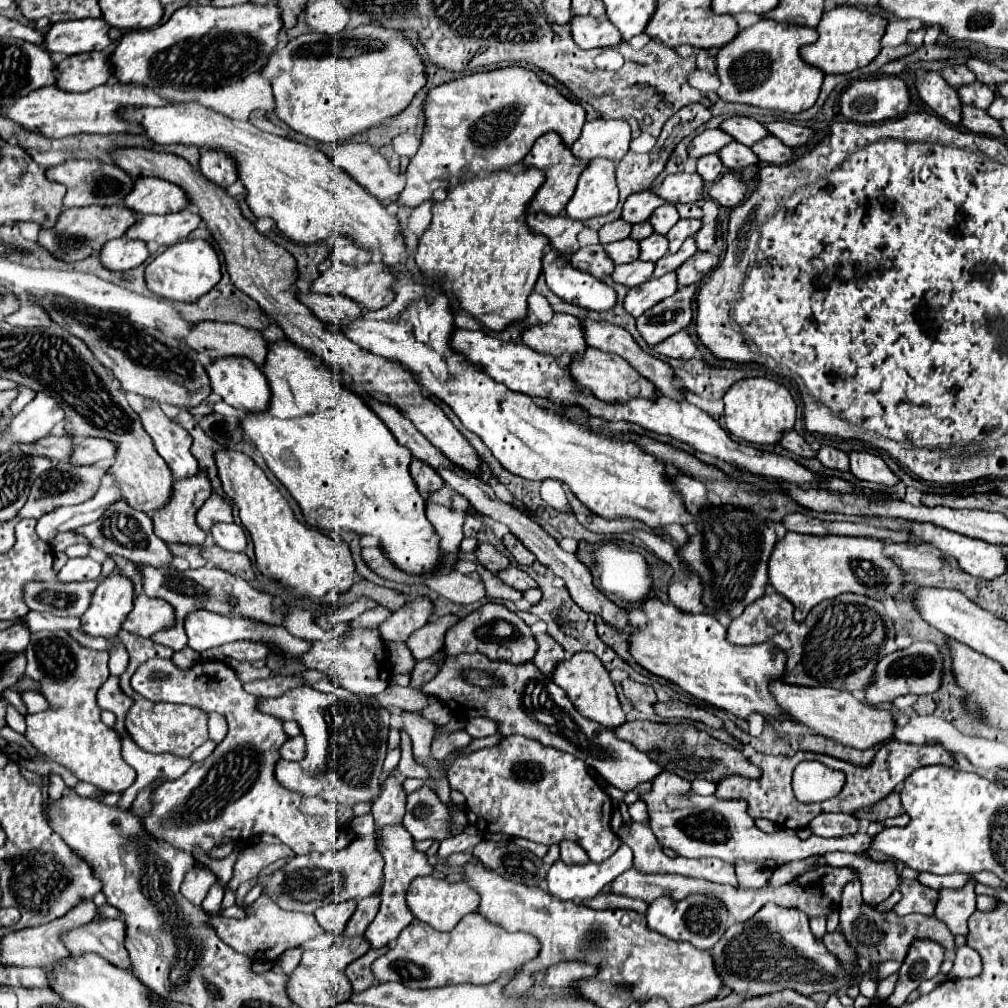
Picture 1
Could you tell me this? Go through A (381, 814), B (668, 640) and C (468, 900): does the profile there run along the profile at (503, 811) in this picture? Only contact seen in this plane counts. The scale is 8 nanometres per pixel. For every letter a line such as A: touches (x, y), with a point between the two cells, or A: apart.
A: apart
B: apart
C: apart

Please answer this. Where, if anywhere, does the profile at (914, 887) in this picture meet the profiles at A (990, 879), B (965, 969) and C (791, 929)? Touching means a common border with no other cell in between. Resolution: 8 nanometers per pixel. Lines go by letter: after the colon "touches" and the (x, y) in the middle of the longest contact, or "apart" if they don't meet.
A: apart
B: apart
C: apart

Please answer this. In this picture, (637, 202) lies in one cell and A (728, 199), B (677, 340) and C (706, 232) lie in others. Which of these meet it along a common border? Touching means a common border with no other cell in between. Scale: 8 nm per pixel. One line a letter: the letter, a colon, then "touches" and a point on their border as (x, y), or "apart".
A: apart
B: apart
C: apart

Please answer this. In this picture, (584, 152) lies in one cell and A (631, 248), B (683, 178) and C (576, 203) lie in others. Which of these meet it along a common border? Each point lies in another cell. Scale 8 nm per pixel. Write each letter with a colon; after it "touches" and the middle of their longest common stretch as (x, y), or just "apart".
A: apart
B: apart
C: touches (604, 158)

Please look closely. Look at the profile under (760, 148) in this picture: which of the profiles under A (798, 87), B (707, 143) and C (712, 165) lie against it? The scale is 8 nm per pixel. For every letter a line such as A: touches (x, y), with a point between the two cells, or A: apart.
A: apart
B: apart
C: apart

